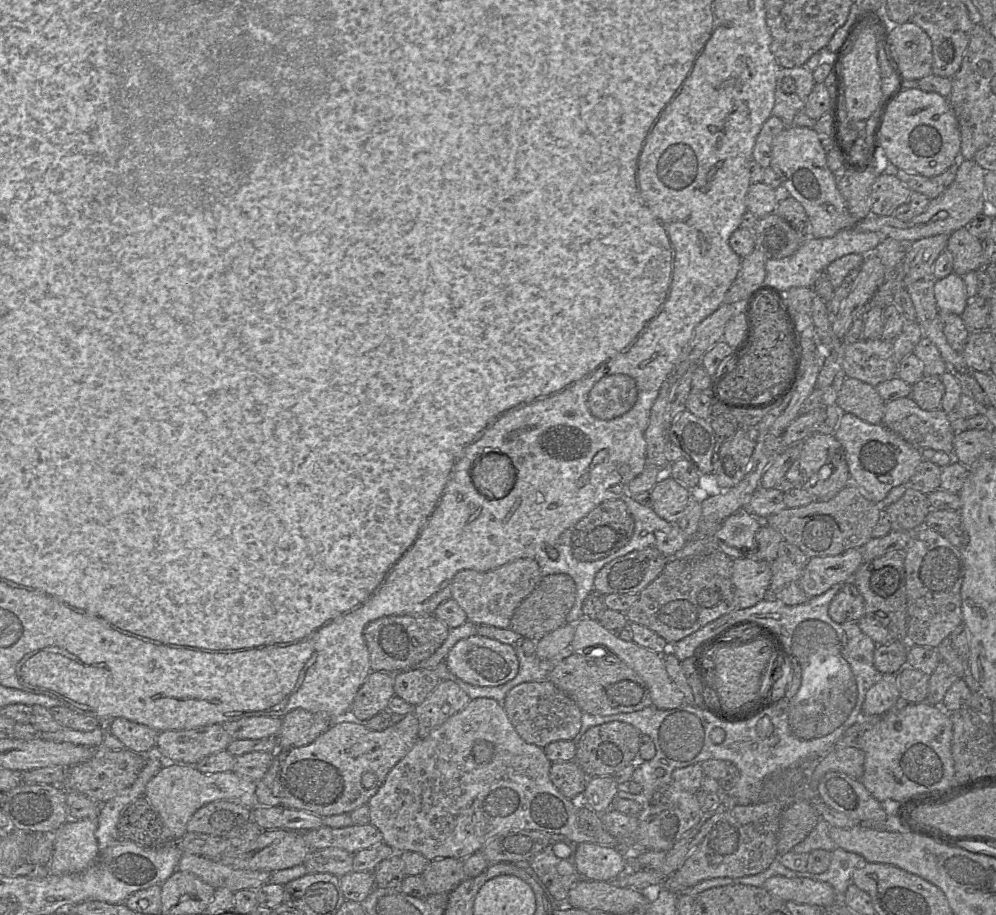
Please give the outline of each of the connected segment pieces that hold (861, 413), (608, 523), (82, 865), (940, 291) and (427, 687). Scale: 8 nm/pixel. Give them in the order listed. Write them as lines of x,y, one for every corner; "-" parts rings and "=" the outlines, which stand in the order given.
846,377
838,393
836,405
870,424
882,424
885,401
876,388
855,378
=
623,499
602,502
571,527
570,547
579,561
596,561
626,546
634,533
635,521
=
68,820
53,834
53,853
49,873
79,873
92,866
99,857
96,838
97,820
=
952,272
948,276
935,280
934,296
940,312
961,315
970,301
966,295
963,279
=
408,669
393,674
393,677
394,695
413,707
421,704
440,682
434,669

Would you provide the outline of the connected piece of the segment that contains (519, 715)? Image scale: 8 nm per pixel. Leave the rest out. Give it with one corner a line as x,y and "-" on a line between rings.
549,680
515,686
507,693
502,705
520,737
541,748
555,741
573,740
581,728
582,710
570,696

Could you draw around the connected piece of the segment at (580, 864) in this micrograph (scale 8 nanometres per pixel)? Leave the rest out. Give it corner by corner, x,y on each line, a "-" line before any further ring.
595,843
576,847
575,864
582,879
609,882
626,872
626,857
619,848

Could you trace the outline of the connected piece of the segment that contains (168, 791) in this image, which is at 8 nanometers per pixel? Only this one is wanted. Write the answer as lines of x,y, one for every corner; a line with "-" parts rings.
166,762
163,768
147,783
144,797
162,817
169,836
175,843
187,832
187,824
192,815
204,805
217,800
238,802
250,810
256,801
256,783
234,771
203,773
194,765

